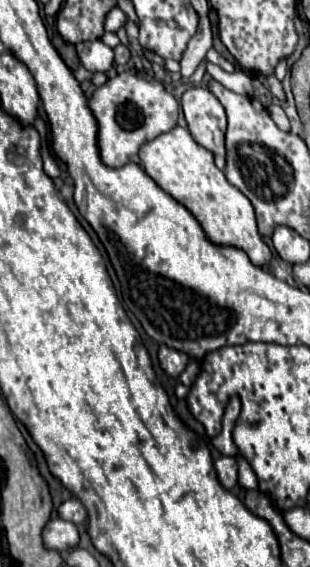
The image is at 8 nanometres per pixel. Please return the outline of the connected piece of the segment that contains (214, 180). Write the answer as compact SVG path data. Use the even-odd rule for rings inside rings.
M175 126L173 130L143 144L139 158L143 170L157 182L157 186L195 216L211 244L239 248L255 266L265 266L271 260L271 250L257 232L251 202L227 182L225 174L215 166L213 154L209 154L203 146L197 146L187 128Z

